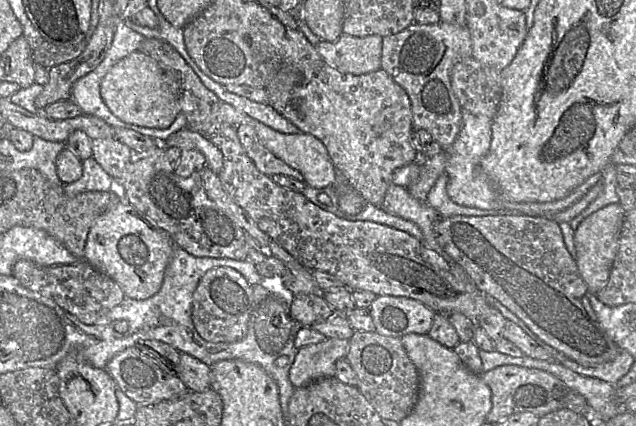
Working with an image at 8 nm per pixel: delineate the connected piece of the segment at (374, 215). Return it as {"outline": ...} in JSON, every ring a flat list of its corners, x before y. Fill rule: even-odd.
{"outline":[[366,204,363,210,356,215,344,215,342,218,347,221,371,221,386,225,388,227,403,231,420,241,423,247,427,247,422,230,415,223,402,219,398,216,384,212,380,207,372,204]]}

